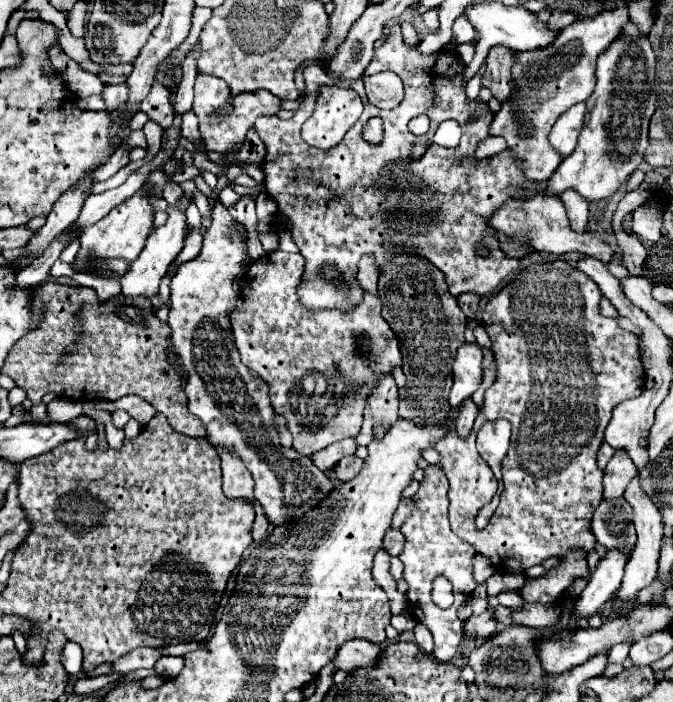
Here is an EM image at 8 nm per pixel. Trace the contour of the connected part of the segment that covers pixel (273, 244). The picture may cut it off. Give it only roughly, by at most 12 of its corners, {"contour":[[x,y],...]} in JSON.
{"contour":[[276,232],[259,234],[259,240],[266,253],[278,248]]}

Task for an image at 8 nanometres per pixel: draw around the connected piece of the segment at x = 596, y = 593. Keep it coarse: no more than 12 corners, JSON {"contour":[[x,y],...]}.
{"contour":[[606,552],[572,618],[588,618],[620,588],[628,556]]}

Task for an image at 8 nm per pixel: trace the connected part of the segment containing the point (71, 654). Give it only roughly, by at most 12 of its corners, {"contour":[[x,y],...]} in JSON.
{"contour":[[66,642],[60,662],[72,676],[82,672],[82,648]]}

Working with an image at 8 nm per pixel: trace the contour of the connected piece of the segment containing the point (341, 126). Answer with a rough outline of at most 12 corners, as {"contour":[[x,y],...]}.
{"contour":[[322,86],[304,140],[328,150],[362,114],[350,88]]}

